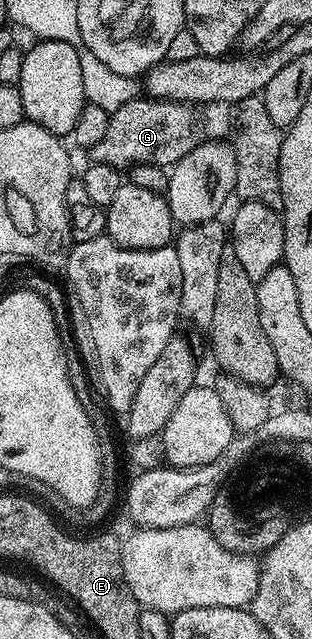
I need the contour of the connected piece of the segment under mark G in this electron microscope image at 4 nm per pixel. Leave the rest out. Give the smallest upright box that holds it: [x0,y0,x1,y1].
[92,98,204,170]

